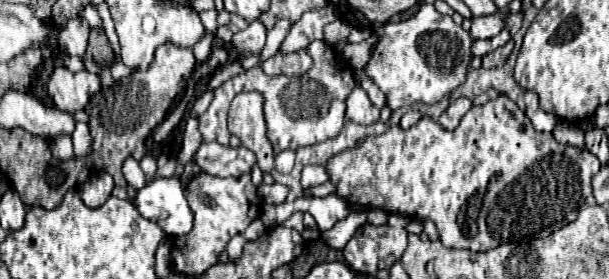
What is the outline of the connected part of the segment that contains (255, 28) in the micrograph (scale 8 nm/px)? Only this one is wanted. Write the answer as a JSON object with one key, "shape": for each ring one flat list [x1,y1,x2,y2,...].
{"shape":[[253,21,245,31,237,31,233,35,233,45,245,55,253,55,265,47,265,37,267,37,267,27,261,21]]}

